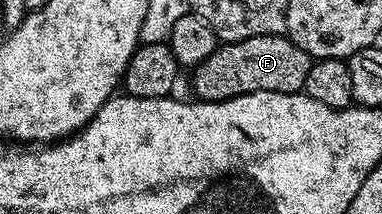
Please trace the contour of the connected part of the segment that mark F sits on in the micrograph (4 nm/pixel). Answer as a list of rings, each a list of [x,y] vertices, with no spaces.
[[[283,34],[253,36],[240,42],[219,45],[200,66],[190,71],[191,86],[205,102],[220,102],[253,92],[300,93],[313,59]]]

